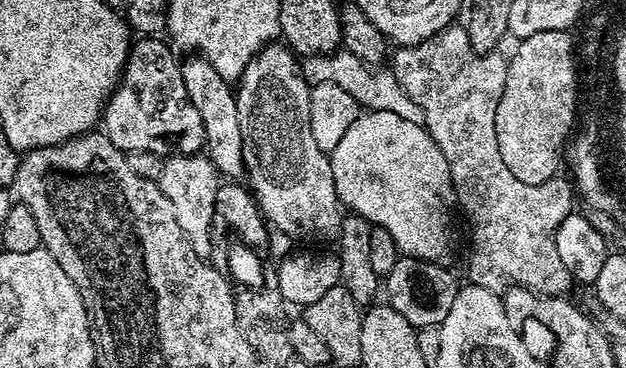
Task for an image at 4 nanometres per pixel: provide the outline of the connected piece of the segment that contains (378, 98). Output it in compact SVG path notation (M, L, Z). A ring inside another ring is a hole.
M345 49L336 50L335 53L305 58L301 62L301 73L308 81L309 86L330 82L342 87L367 110L393 111L394 114L402 115L404 119L411 121L417 120L417 117L421 114L417 104L406 95L401 84L398 83L397 77L390 69L374 68Z

